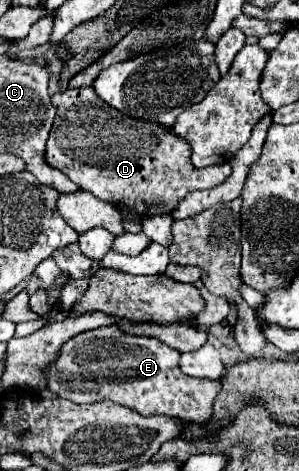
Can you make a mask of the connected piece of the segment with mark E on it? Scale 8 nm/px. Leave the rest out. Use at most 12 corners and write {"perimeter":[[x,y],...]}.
{"perimeter":[[102,326],[70,338],[46,382],[76,404],[208,426],[222,380]]}

